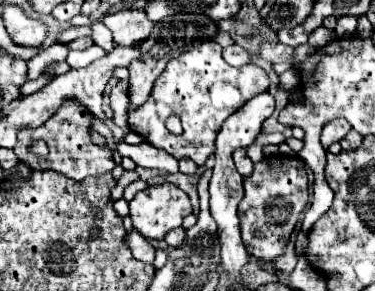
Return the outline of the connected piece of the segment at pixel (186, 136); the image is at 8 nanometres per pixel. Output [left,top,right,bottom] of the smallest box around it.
[129,41,269,167]

